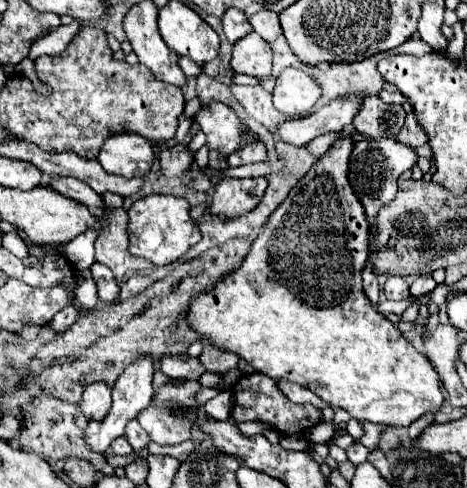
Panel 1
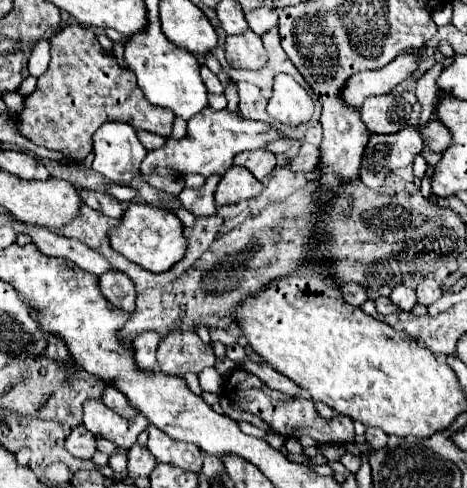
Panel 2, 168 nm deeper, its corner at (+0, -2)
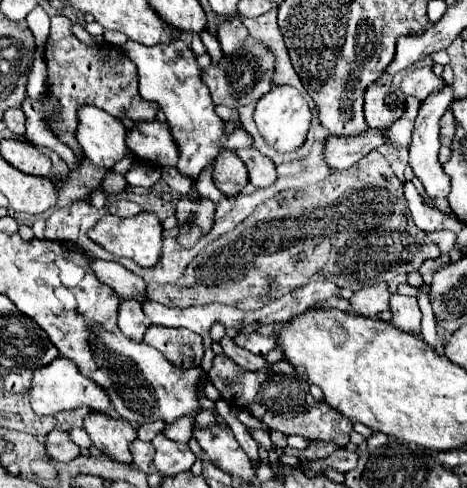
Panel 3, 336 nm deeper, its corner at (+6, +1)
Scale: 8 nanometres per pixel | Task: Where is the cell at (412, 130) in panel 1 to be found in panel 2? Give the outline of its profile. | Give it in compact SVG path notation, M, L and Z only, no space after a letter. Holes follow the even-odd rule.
M430 120L426 124L418 124L418 132L422 134L422 140L424 140L424 146L428 150L434 150L434 152L442 152L448 148L450 144L450 134L448 130L438 122L438 120Z

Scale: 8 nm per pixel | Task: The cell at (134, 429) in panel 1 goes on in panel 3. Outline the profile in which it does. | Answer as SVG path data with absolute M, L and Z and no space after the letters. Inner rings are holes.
M54 359L48 367L36 369L30 385L30 403L36 415L54 415L60 411L72 411L78 407L90 407L92 411L106 413L110 409L110 399L102 387L84 377L70 359Z

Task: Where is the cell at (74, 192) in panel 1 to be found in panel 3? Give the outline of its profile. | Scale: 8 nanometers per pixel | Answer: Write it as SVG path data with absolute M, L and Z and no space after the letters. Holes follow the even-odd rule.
M120 199L120 201L114 201L112 205L110 205L110 213L112 215L118 215L118 217L134 217L134 215L138 215L138 213L142 213L144 209L138 205L138 203L134 203L134 201L128 201L128 199Z

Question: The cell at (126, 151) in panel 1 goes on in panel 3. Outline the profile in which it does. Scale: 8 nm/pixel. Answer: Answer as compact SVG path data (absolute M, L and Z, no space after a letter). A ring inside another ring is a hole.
M84 105L78 111L76 139L94 165L108 169L112 169L128 149L124 141L124 125L116 117L92 105Z

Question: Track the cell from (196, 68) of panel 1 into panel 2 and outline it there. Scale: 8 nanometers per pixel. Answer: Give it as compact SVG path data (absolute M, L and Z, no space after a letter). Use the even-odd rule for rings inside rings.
M202 64L202 66L200 66L200 76L202 76L202 82L206 84L208 92L216 92L216 94L222 94L222 92L224 92L224 86L220 84L218 76L216 76L216 74L212 74L212 72L208 70L208 66L206 66L206 64Z

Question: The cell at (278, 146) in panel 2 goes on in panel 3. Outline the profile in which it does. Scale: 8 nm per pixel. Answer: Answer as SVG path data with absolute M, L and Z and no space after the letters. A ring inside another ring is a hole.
M176 39L170 45L160 43L146 47L136 41L128 41L122 49L138 67L140 95L146 101L156 101L168 119L172 137L178 143L176 147L180 151L180 159L176 163L180 175L196 181L202 169L214 163L220 148L236 147L234 149L236 150L246 146L247 143L252 143L252 137L244 129L238 129L230 135L224 131L224 121L216 115L210 91L200 79L200 67L196 65L196 55L186 43Z

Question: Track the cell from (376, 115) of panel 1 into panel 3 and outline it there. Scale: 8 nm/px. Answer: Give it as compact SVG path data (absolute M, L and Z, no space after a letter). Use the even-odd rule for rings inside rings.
M372 83L366 91L364 115L368 127L390 127L404 113L404 93L392 83Z

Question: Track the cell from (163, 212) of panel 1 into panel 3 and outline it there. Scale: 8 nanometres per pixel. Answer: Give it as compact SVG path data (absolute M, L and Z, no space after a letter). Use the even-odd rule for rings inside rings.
M142 213L142 215L126 217L126 219L106 215L88 231L88 237L100 247L104 247L106 251L120 257L128 257L140 267L152 267L160 259L160 251L162 251L162 225L158 217L152 213Z

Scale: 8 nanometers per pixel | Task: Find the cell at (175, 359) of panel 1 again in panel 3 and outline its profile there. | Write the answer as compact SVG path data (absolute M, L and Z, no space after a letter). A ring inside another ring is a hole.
M150 325L142 341L158 349L178 369L190 369L200 365L204 355L202 337L182 327L170 329Z

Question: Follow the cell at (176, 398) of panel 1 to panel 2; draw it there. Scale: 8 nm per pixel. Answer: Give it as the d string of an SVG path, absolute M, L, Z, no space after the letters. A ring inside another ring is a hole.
M148 426L146 448L154 454L154 458L158 462L168 462L168 464L180 466L184 470L192 470L192 472L200 472L200 468L202 468L202 456L200 456L198 446L172 440L154 426Z

